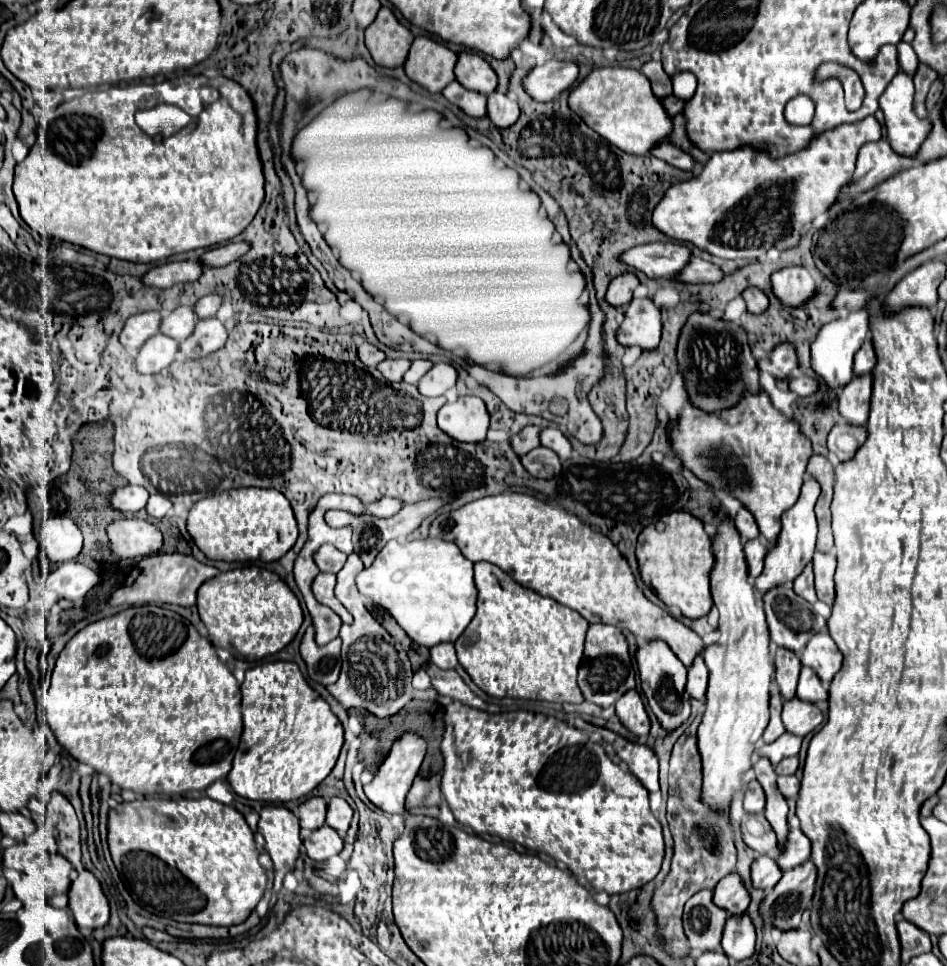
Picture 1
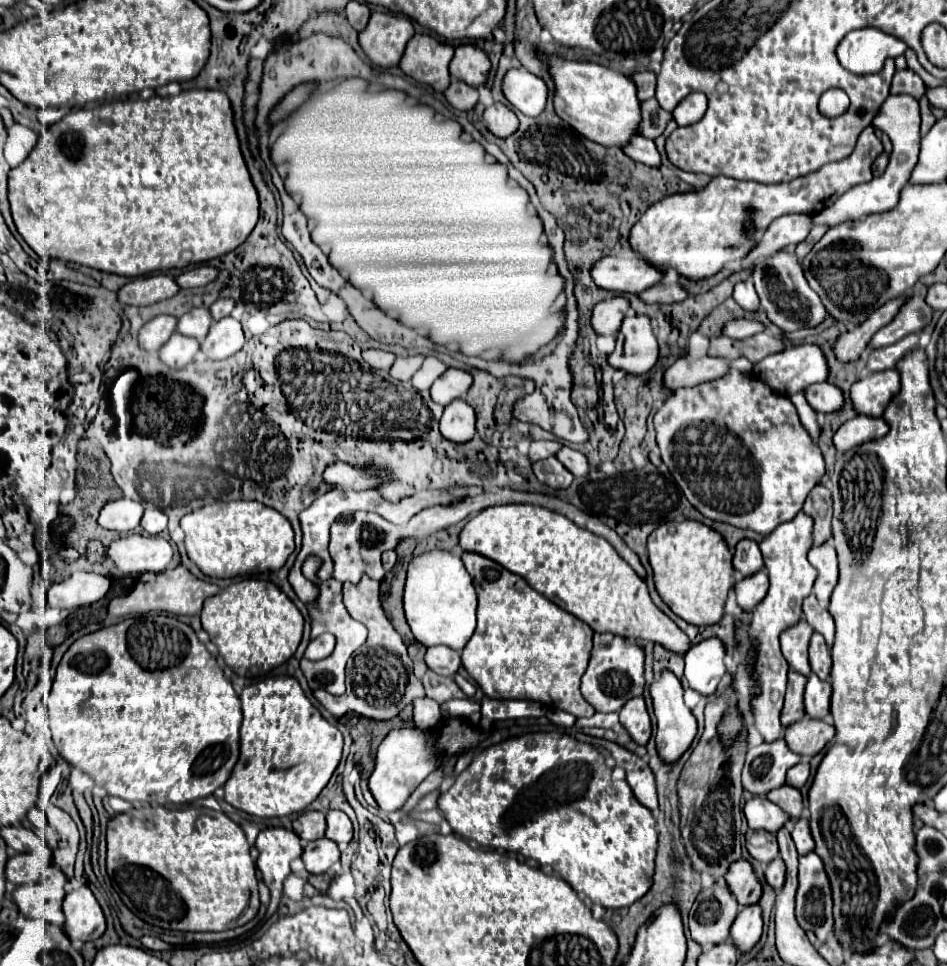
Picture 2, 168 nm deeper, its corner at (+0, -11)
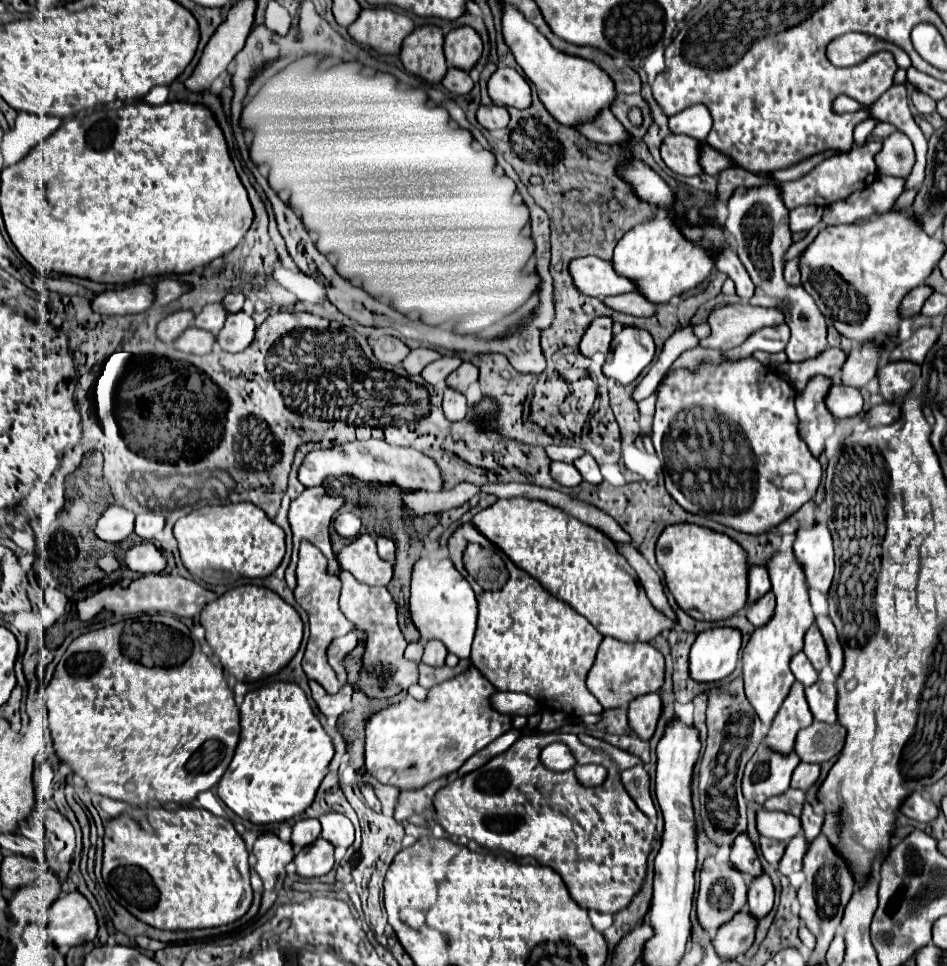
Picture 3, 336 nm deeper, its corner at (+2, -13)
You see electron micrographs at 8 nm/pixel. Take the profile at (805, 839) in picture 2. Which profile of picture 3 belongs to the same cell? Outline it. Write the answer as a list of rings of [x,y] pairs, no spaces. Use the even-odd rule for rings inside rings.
[[[810,804],[804,806],[802,810],[802,816],[800,816],[800,822],[802,822],[802,832],[806,836],[806,840],[814,840],[818,834],[820,834],[820,826],[822,826],[822,816],[818,816]]]

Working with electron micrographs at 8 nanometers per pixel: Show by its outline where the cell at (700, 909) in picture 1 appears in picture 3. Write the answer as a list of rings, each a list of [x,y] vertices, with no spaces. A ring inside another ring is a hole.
[[[706,858],[700,874],[700,890],[696,898],[696,918],[704,930],[716,930],[726,920],[734,918],[734,912],[740,912],[746,908],[746,892],[748,884],[746,878],[734,870],[730,864],[716,864],[714,858]]]

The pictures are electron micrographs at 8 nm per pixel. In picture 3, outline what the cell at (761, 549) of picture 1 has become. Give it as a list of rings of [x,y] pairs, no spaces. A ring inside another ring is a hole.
[[[766,592],[766,596],[758,598],[756,602],[748,602],[746,608],[746,618],[748,622],[752,622],[754,626],[762,626],[770,620],[772,612],[774,612],[774,594],[772,592]]]

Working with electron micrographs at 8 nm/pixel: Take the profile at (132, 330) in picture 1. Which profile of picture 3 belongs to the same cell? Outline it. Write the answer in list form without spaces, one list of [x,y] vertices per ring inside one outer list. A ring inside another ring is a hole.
[[[178,310],[178,312],[172,312],[168,314],[166,318],[162,318],[158,322],[158,328],[156,328],[156,334],[162,342],[172,342],[176,340],[188,326],[192,326],[192,320],[194,320],[194,312],[190,310]]]

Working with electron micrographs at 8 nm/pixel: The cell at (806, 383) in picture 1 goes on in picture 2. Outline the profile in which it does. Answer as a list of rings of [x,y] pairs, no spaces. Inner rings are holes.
[[[822,382],[816,386],[808,386],[806,390],[808,402],[814,406],[816,412],[838,412],[844,408],[844,394],[838,386]]]

